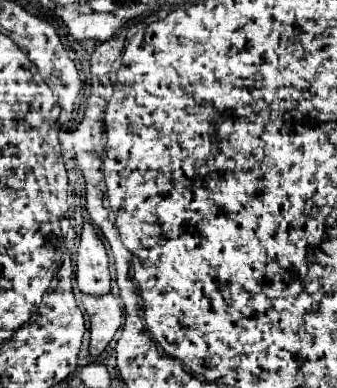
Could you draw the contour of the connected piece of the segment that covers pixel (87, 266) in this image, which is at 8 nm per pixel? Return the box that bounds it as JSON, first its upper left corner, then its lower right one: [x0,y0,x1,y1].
[76,223,110,295]

